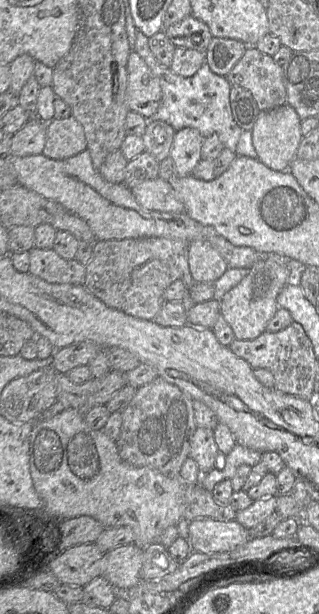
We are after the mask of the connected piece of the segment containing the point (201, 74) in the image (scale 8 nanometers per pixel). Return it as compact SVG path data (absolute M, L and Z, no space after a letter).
M138 29L135 51L159 79L162 89L160 106L151 119L164 121L176 131L190 127L198 130L204 137L216 135L226 148L235 152L243 130L233 119L229 99L231 84L226 76L213 73L206 61L191 77L175 74L170 67L163 66L156 60L149 47L149 38Z

